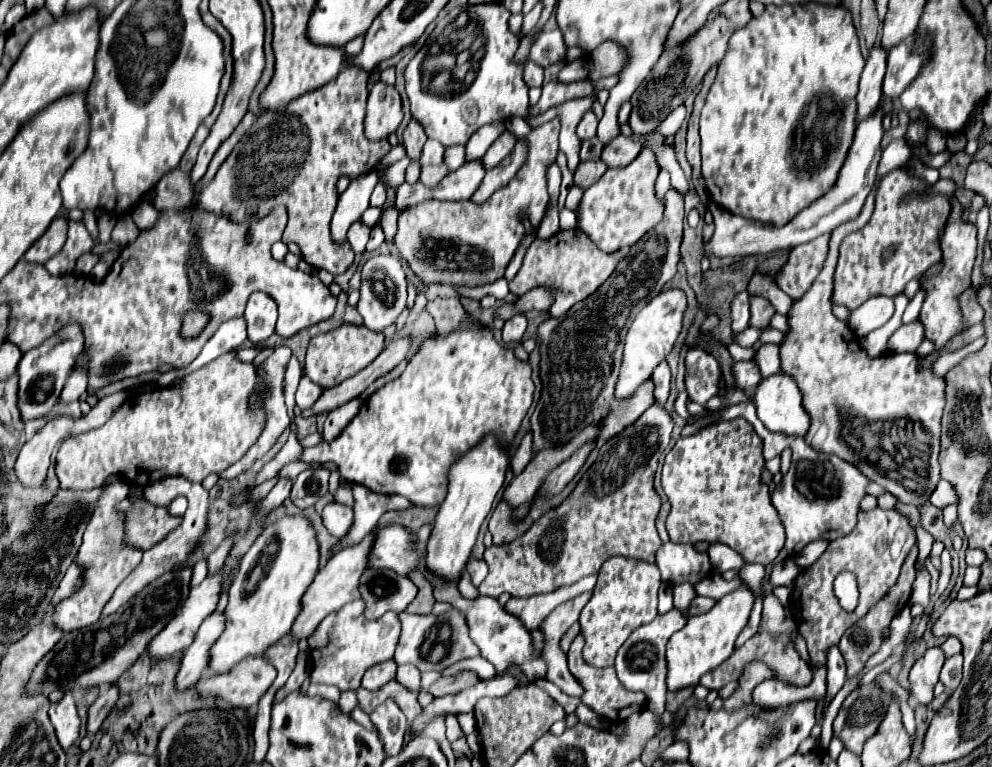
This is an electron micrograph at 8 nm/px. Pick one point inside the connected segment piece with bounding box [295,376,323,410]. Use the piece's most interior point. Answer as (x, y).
(306, 394)

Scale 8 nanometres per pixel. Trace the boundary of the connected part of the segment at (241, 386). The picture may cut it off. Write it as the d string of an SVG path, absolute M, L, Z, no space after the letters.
M223 354L201 370L191 372L175 386L129 394L129 400L125 400L101 428L67 438L61 444L55 458L59 486L69 490L91 490L103 486L107 478L117 476L131 486L145 488L167 476L183 476L189 482L203 482L209 474L219 474L237 462L257 442L265 428L265 410L249 406L249 398L255 394L255 382L259 382L259 394L269 392L269 386L257 376L257 366L241 362L235 354Z

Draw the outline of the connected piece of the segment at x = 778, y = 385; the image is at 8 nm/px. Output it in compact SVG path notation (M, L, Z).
M785 372L765 378L757 386L753 402L757 406L759 420L767 430L795 438L807 436L811 426L809 414L801 406L801 392L797 390L797 384L785 376Z

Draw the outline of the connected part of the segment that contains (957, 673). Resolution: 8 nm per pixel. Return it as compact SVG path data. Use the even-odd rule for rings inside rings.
M961 654L947 658L945 664L943 664L941 682L945 684L945 688L949 692L953 692L959 686L959 682L961 682L961 666L963 666L963 656Z

